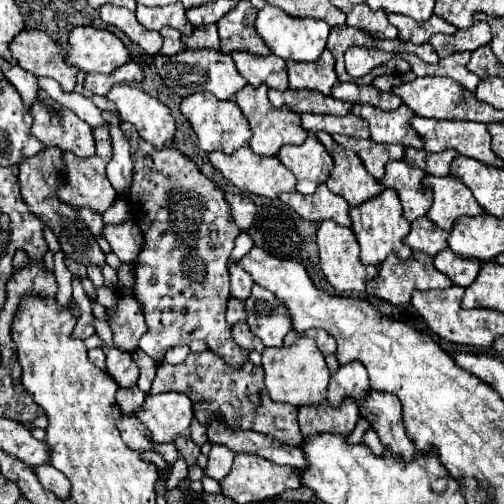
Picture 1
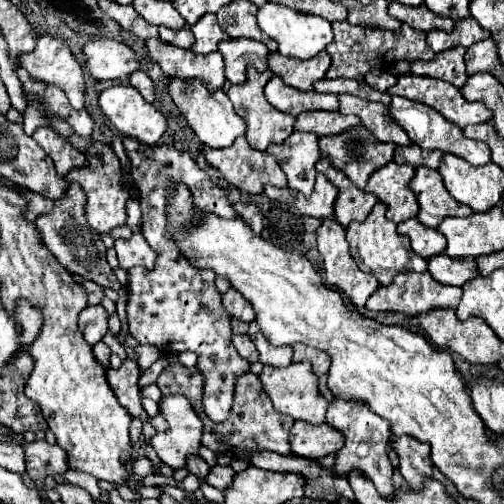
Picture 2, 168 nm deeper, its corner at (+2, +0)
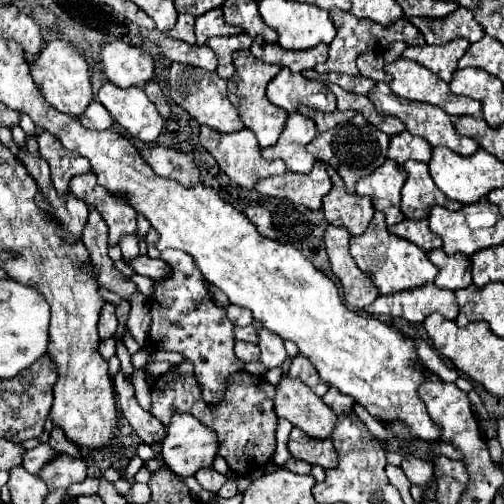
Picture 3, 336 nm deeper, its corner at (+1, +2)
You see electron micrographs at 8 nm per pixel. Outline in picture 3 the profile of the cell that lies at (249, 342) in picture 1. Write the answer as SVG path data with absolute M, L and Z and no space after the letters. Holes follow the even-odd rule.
M236 340L234 352L236 352L236 356L242 362L256 362L256 360L260 360L260 348L256 344L252 344L252 342L240 342L240 340Z

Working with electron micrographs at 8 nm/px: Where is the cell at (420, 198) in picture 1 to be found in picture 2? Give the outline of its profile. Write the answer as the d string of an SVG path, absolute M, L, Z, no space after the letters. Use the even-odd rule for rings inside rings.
M389 162L387 166L371 174L371 178L367 180L365 190L375 194L379 202L387 204L385 216L395 224L413 218L419 210L419 204L415 202L415 196L409 190L413 174L415 174L413 166Z

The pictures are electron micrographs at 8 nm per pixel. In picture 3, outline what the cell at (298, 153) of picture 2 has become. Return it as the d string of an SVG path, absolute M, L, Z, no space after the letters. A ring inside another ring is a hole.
M300 112L288 114L288 122L284 132L280 134L280 140L276 146L262 150L262 156L268 154L270 160L282 158L286 162L286 168L296 174L308 174L314 166L314 158L306 150L306 144L318 136L316 124L302 116Z

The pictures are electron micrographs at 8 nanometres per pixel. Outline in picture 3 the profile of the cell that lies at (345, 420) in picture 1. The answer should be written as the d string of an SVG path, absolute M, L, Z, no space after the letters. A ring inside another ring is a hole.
M292 428L288 450L292 458L306 460L308 464L320 464L322 468L334 468L338 464L332 440L312 440L298 428Z

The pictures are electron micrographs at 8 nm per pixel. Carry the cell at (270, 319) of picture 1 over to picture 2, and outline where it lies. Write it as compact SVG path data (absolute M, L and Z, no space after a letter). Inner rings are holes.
M255 322L249 324L249 338L253 340L253 344L259 350L259 362L269 364L269 366L287 366L287 364L291 364L293 348L291 346L281 346L281 348L271 346L267 342L267 338L263 338L263 332L255 326Z

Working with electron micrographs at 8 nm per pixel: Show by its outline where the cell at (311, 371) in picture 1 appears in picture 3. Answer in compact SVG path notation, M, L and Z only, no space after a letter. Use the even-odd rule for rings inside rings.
M282 374L276 384L274 412L280 418L290 420L294 426L304 430L312 438L330 438L336 414L330 406L324 404L320 396L316 396L304 382Z

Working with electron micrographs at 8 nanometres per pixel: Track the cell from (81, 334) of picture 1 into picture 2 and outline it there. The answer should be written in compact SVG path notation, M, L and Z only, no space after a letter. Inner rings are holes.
M87 306L81 312L81 328L87 338L87 342L93 346L107 334L107 312L105 308L99 306Z

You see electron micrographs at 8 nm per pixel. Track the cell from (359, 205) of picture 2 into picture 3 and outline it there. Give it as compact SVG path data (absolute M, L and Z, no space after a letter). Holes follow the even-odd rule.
M326 166L326 170L332 178L332 190L322 198L322 210L328 224L344 226L352 236L364 234L374 214L372 200L366 196L348 194L344 182L340 180L340 174L332 166Z

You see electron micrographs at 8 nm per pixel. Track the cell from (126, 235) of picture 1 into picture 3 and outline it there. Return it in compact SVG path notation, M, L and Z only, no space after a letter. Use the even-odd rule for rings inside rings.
M138 256L136 260L128 262L136 274L148 276L148 278L162 278L168 274L168 266L164 260L154 260L150 256Z

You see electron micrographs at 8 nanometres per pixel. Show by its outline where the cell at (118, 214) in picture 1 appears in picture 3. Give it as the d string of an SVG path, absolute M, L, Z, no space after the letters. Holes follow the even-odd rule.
M120 236L120 248L122 248L122 256L124 260L132 260L138 256L138 238L132 236Z

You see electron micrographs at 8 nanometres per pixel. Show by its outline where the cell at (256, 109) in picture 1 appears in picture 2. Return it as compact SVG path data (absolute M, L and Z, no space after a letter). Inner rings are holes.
M253 66L247 68L247 80L243 84L233 84L227 88L227 96L229 100L233 102L235 106L235 112L247 122L247 142L255 148L255 150L265 150L269 144L281 144L291 132L293 132L293 122L295 122L295 116L291 114L285 114L285 112L279 112L275 110L263 96L263 88L265 88L265 82L269 82L269 78L273 76L271 70L265 70L265 72L259 72L255 70Z

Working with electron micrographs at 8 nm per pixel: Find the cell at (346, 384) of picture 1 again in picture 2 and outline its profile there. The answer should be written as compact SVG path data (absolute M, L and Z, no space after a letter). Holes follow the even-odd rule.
M335 398L335 402L329 404L327 410L327 424L339 430L345 436L345 446L335 454L333 474L335 476L347 476L353 470L359 470L367 480L371 480L377 488L377 492L383 498L393 498L395 488L391 482L393 466L387 458L389 452L389 440L391 440L391 428L383 418L379 418L375 412L367 410L367 406L359 406L359 402L343 402L341 398Z

